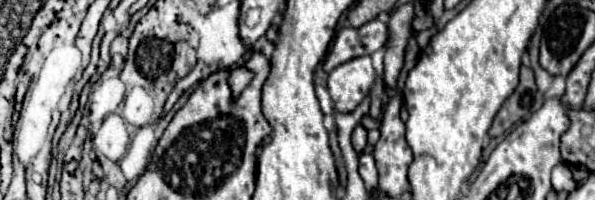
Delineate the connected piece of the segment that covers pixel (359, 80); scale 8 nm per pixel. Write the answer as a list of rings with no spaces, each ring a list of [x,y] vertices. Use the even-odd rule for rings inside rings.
[[[370,56],[352,58],[336,66],[328,76],[328,92],[338,112],[352,112],[370,92],[376,78]]]

